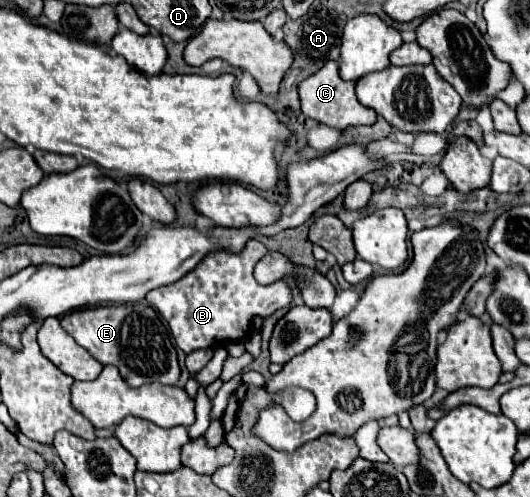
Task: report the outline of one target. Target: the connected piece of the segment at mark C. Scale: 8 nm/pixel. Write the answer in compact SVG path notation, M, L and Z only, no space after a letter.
M327 61L327 65L323 65L323 69L319 69L319 73L313 73L311 77L307 77L307 81L301 81L299 97L301 97L301 111L305 117L315 119L315 121L319 121L327 127L339 129L339 131L343 131L351 125L373 125L377 121L375 109L363 107L357 101L355 81L343 81L339 77L337 61Z

